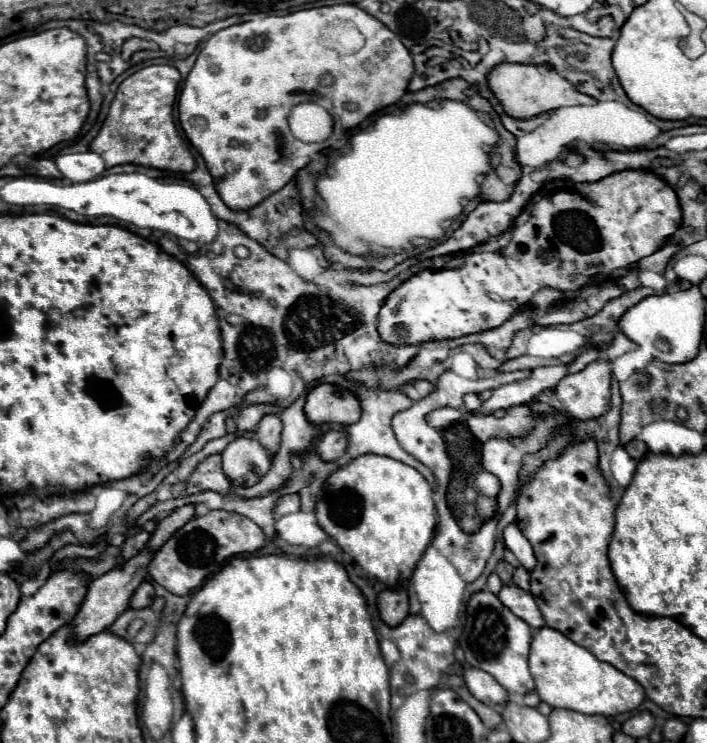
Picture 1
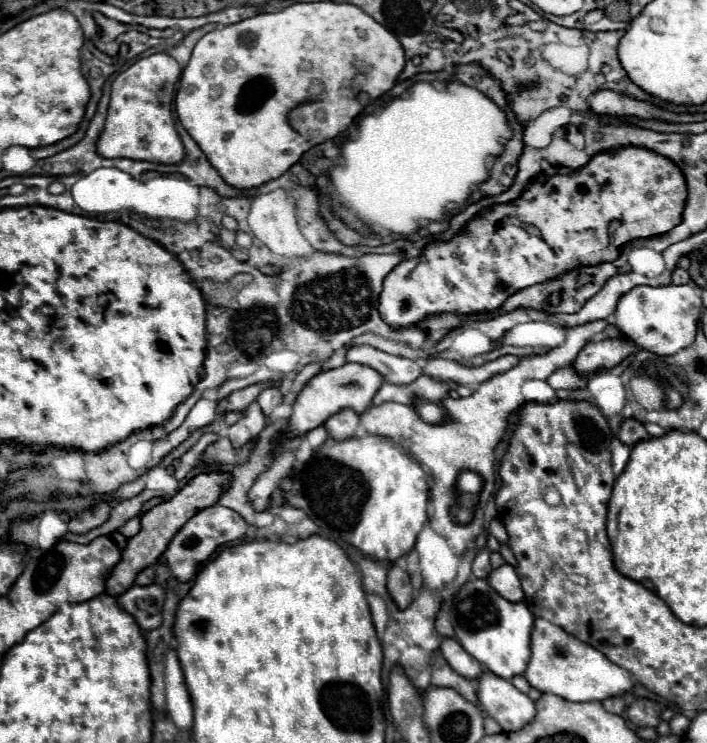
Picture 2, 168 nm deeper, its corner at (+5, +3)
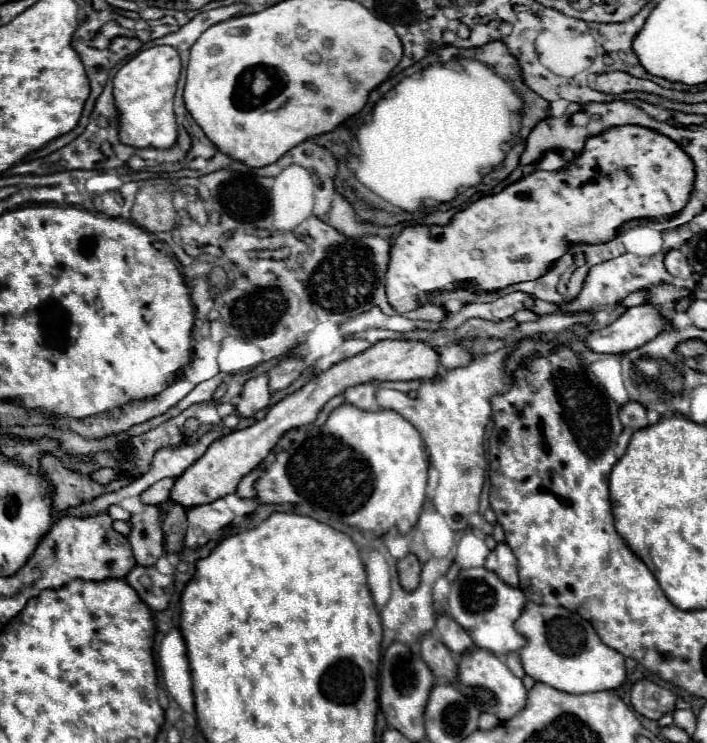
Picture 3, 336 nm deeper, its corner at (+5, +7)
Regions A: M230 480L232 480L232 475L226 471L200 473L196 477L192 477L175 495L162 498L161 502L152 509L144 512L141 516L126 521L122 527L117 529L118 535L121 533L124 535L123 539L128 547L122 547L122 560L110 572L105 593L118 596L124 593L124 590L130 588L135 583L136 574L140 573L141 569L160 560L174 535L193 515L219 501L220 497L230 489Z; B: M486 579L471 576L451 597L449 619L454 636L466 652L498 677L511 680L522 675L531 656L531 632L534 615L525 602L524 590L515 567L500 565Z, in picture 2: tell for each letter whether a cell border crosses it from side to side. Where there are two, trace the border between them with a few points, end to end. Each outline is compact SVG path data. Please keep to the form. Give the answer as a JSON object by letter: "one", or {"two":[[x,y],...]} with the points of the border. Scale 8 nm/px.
{"A":{"two":[[139,516],[139,530],[125,540]]},"B":{"two":[[487,578],[487,582],[508,600],[524,602]]}}

